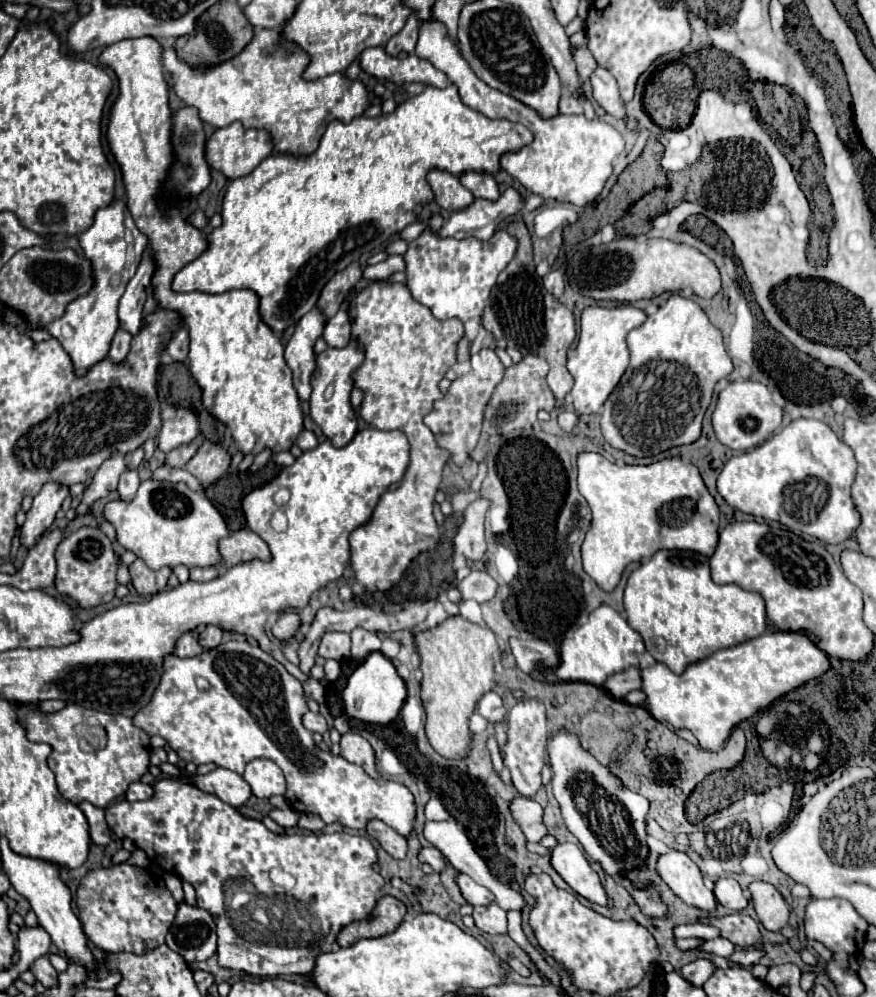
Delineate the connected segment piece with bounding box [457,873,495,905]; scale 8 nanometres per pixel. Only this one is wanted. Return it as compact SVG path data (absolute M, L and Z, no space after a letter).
M459 873L457 877L457 885L463 893L463 897L471 903L471 905L491 905L495 901L495 897L491 895L491 891L487 891L487 887L475 883L469 875Z

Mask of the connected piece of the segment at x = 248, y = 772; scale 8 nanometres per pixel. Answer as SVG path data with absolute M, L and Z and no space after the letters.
M253 759L247 763L243 779L251 785L255 797L285 795L283 771L269 759Z

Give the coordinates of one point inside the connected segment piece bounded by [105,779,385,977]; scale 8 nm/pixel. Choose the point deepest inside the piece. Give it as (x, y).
(196, 836)

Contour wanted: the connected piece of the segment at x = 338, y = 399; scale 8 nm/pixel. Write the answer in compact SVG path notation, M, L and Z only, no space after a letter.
M351 339L345 349L329 347L317 357L317 369L311 377L313 393L309 399L309 405L311 405L309 415L321 427L321 431L331 439L335 447L347 445L357 433L357 417L349 403L349 393L353 389L351 371L355 371L355 367L359 367L361 363L363 363L363 349L357 345L357 339Z

